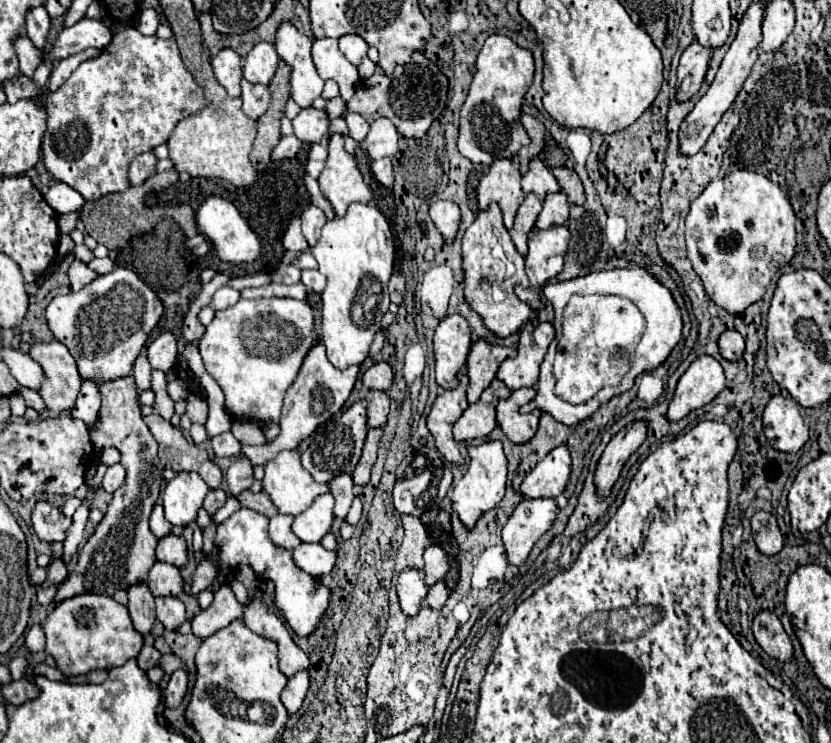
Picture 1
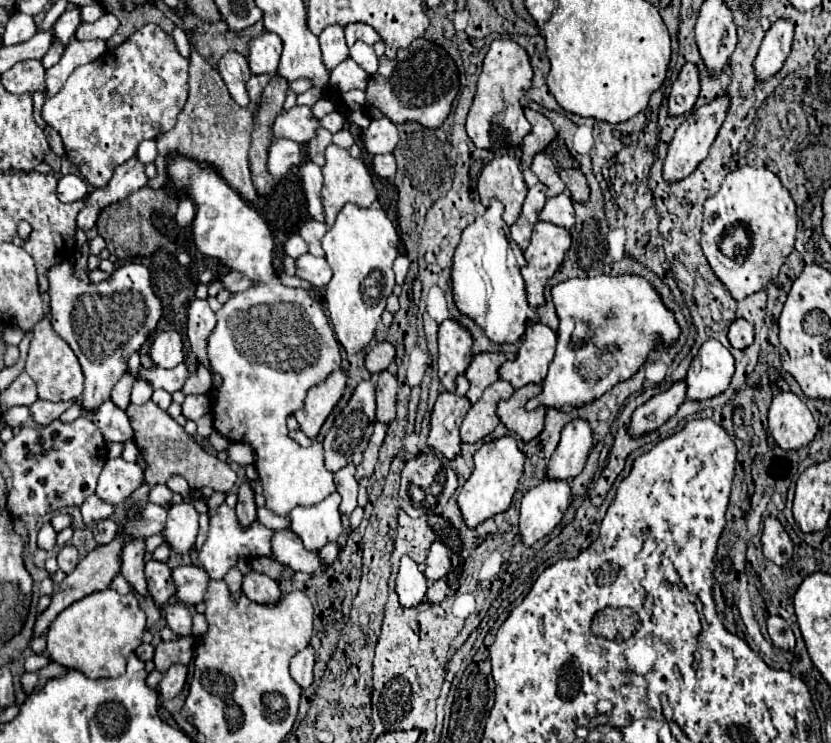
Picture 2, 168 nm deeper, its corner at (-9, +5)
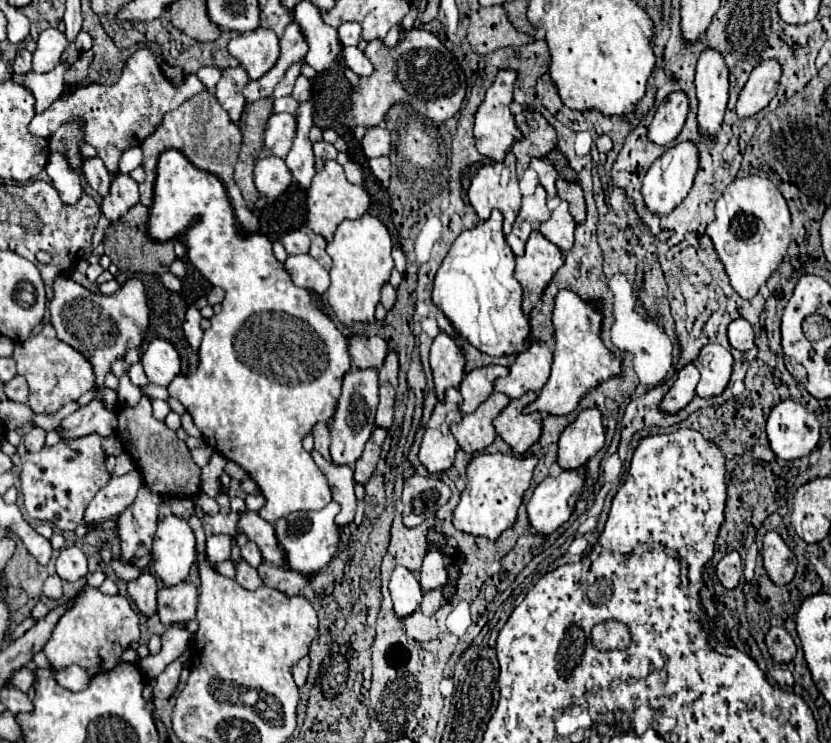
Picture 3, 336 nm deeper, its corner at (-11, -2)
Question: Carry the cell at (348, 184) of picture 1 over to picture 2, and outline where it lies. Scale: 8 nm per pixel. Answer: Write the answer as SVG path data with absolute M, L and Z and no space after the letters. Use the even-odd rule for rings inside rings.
M330 144L326 148L326 164L322 168L324 186L322 186L322 206L324 206L324 222L330 228L336 220L336 214L342 210L344 204L352 202L360 208L368 208L376 200L376 188L372 184L372 178L364 166L362 160L354 160L348 150L338 148L336 144Z

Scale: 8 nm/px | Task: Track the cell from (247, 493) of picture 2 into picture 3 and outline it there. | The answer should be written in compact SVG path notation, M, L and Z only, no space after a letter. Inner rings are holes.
M236 533L236 543L238 543L238 547L240 547L240 553L242 553L242 557L244 557L244 561L246 563L250 563L252 567L258 567L264 559L262 559L262 555L260 555L260 549L258 549L258 545L254 543L254 541L250 541L248 537L246 537L246 533Z

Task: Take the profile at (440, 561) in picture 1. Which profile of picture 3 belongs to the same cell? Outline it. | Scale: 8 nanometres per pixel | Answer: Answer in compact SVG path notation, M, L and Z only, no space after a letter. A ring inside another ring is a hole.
M430 549L424 557L422 569L420 569L420 585L424 591L436 589L436 587L444 587L446 585L446 567L444 567L444 559L442 553L436 549Z

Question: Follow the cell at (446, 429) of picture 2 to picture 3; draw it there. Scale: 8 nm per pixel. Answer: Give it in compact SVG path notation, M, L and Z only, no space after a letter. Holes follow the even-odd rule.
M446 403L436 405L424 431L424 439L418 453L420 461L428 467L430 473L446 471L454 463L458 441L454 439L450 425L458 419L460 415L450 407L446 407Z

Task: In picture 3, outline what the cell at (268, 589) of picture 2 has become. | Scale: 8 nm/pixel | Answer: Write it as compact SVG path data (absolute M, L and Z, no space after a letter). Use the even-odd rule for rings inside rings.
M244 559L240 563L236 563L236 581L248 591L256 591L264 585L258 571L254 567L250 567Z

